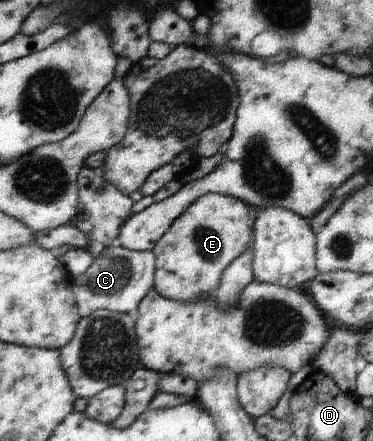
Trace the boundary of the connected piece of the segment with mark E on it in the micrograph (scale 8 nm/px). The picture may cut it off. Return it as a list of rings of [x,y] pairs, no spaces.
[[[222,194],[204,195],[179,215],[156,243],[153,288],[158,295],[182,303],[212,300],[226,267],[251,249],[253,227],[251,208],[244,201]]]

